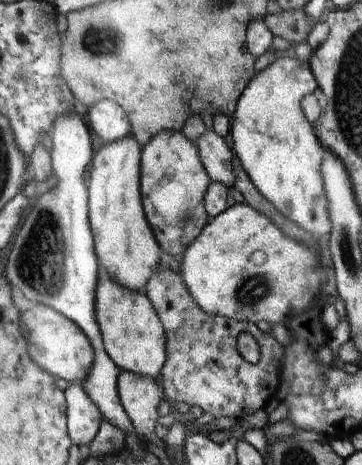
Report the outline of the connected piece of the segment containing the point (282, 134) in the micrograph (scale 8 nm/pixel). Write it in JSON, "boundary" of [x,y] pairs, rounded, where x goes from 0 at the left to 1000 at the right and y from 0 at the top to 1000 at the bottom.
{"boundary":[[[768,125],[696,168],[655,217],[633,275],[641,325],[707,406],[785,469],[873,512],[912,501],[884,361],[892,316],[834,241],[840,206],[878,191],[854,133]]]}

